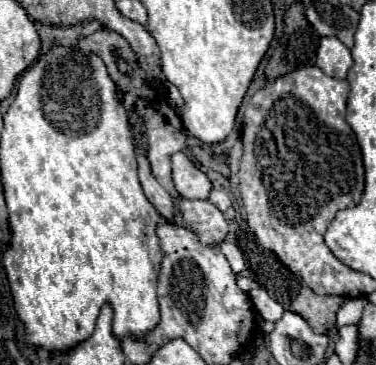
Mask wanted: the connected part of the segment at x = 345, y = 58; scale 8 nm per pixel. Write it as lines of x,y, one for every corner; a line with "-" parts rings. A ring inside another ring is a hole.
323,38
315,64
333,78
345,78
349,68
353,66
351,50
339,38

